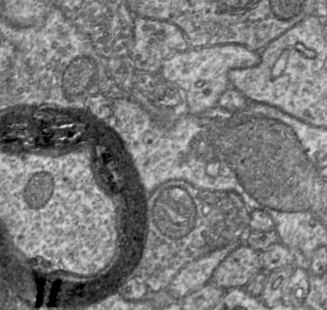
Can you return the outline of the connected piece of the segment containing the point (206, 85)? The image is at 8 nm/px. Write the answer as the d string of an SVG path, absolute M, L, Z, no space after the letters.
M240 44L191 47L164 60L159 76L162 80L175 84L182 91L188 113L196 115L218 105L220 96L231 86L228 78L231 69L254 67L260 61L260 51L251 50Z

